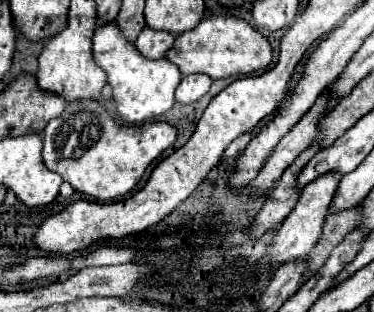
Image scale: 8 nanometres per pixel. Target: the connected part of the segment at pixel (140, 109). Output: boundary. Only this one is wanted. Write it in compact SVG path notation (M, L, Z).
M107 23L109 27L97 27L93 37L93 57L99 67L107 73L113 85L113 97L119 115L127 123L145 123L163 115L175 103L175 89L181 83L181 73L169 59L143 59L137 55L133 43L119 31L117 23Z

